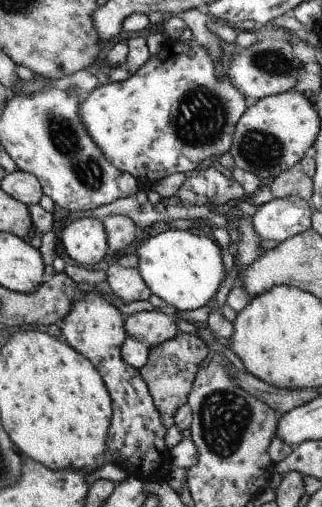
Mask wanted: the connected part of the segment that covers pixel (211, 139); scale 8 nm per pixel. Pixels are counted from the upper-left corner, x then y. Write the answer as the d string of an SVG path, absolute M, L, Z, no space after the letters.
M179 37L167 39L161 50L150 56L130 78L99 86L81 101L79 118L85 124L85 130L89 132L93 142L121 172L136 177L140 186L152 186L157 180L175 172L197 171L202 166L217 161L221 154L229 154L233 146L237 122L247 110L245 96L231 84L225 72L238 43L227 43L219 38L223 46L223 76L217 78L215 64L209 52L199 46L200 42L196 37L189 42L180 41Z

